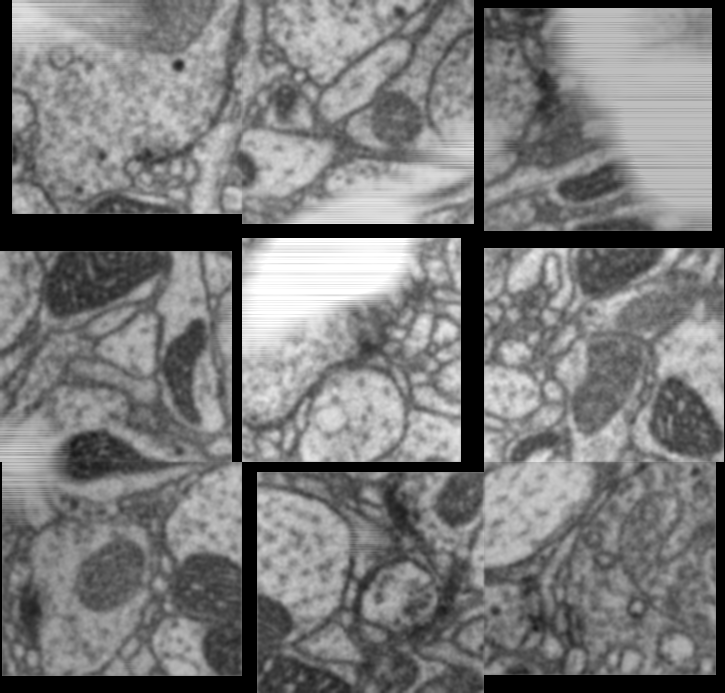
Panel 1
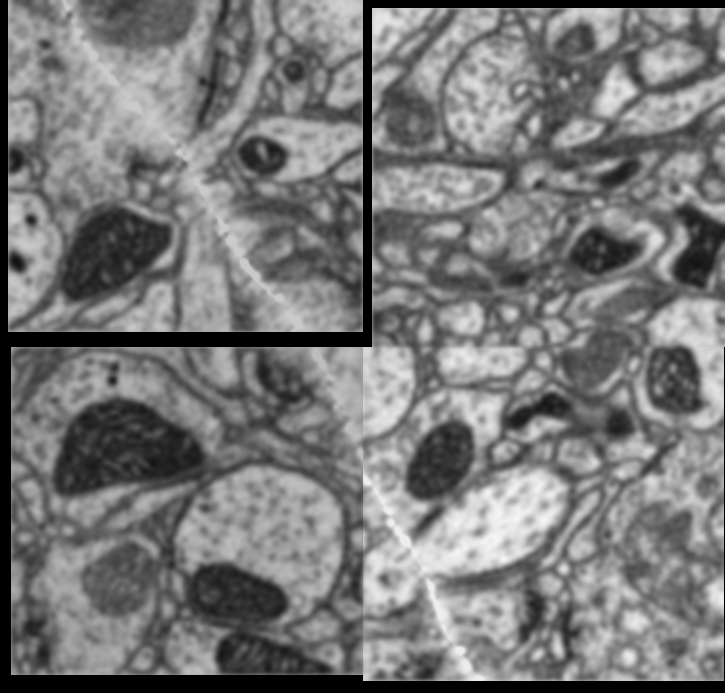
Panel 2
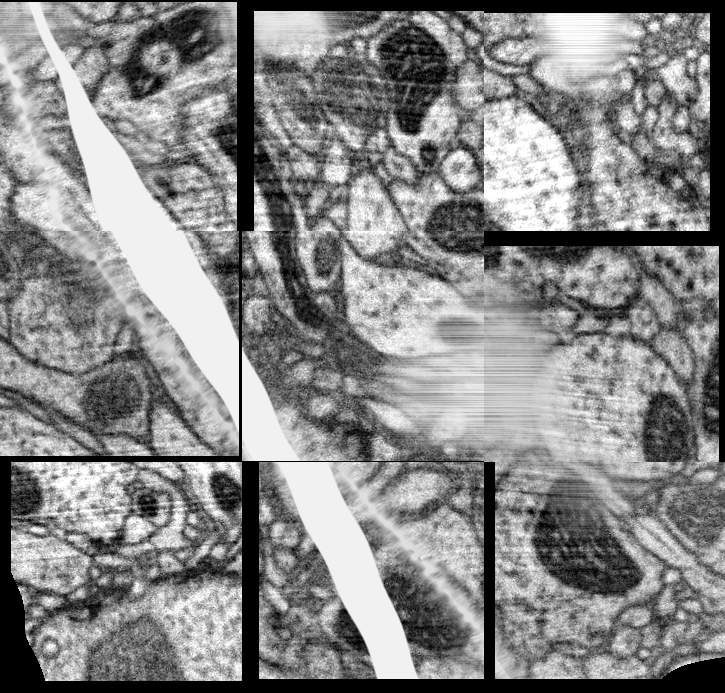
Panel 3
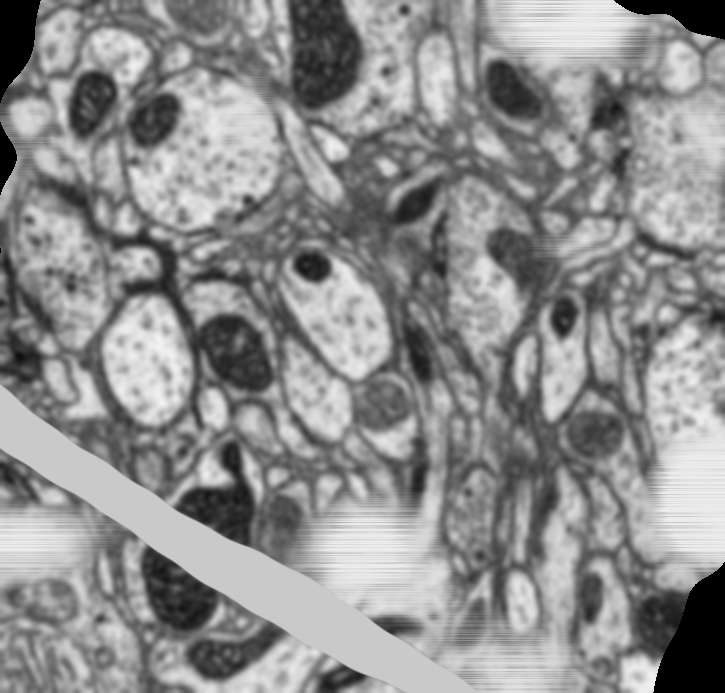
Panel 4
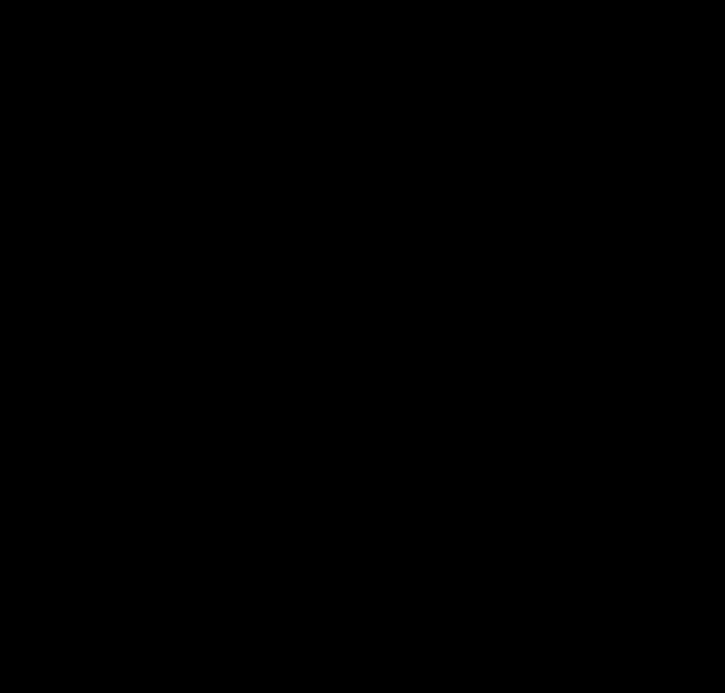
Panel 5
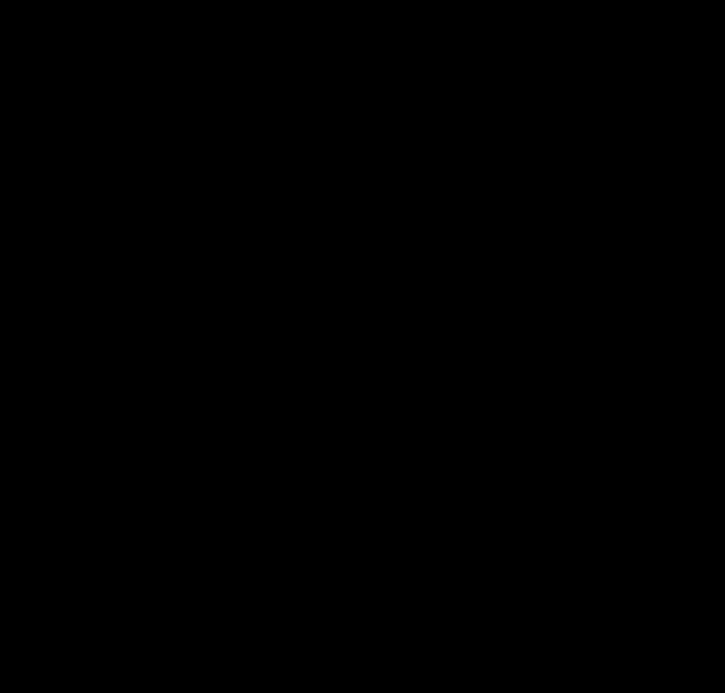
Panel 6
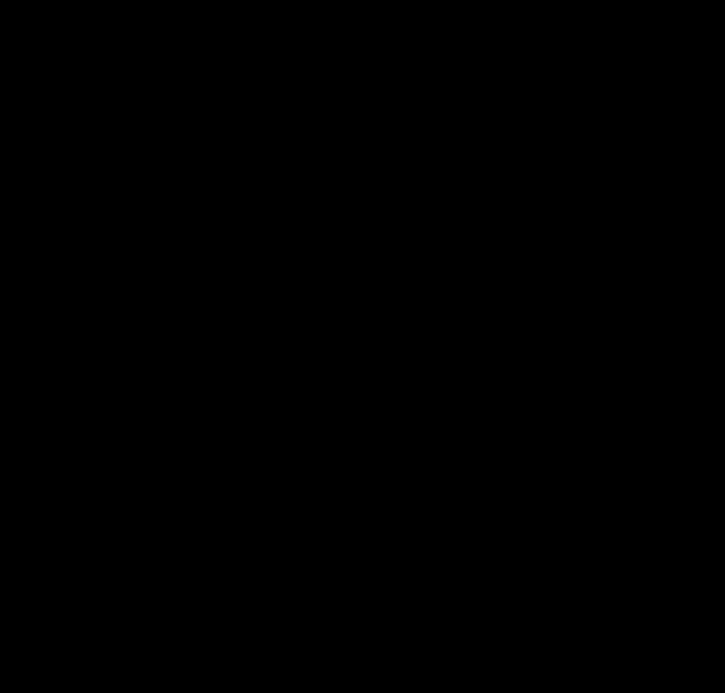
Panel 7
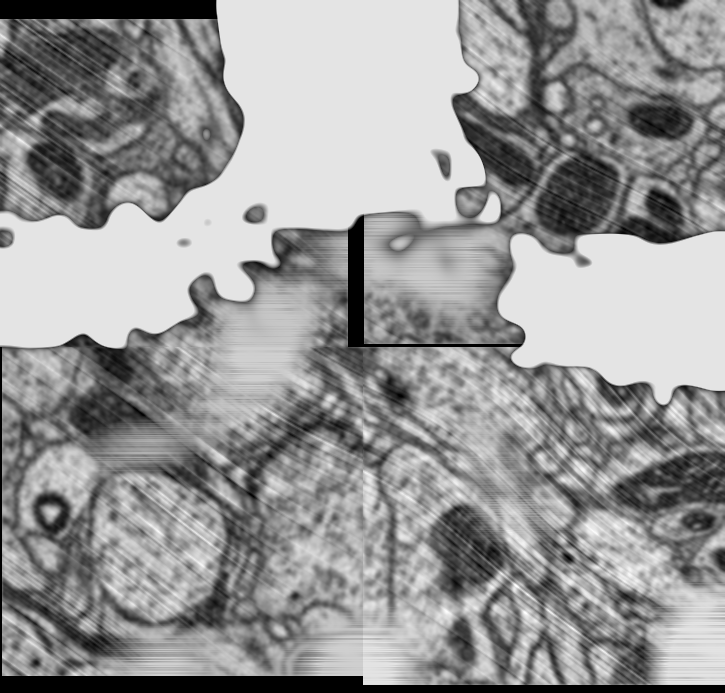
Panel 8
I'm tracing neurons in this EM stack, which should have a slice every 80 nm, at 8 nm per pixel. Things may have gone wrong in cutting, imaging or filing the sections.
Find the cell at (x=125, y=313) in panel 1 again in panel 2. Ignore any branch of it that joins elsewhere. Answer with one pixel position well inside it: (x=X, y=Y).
(x=95, y=316)

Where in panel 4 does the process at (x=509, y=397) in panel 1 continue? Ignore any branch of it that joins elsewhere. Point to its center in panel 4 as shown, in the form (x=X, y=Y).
(x=323, y=404)

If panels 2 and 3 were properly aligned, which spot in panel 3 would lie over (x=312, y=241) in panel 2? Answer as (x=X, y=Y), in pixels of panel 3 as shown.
(x=305, y=411)

